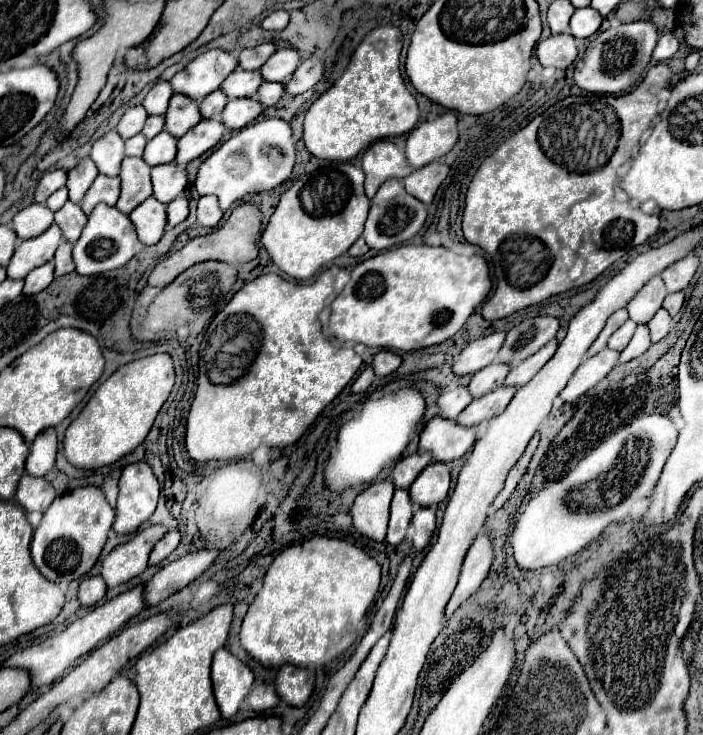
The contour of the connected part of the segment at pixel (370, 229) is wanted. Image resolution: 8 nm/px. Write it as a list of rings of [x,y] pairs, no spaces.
[[[393,178],[389,182],[385,182],[385,186],[381,186],[381,190],[371,200],[371,210],[369,210],[369,218],[365,222],[363,238],[369,244],[369,248],[373,248],[373,250],[387,250],[387,248],[399,246],[401,242],[413,238],[425,224],[425,218],[427,218],[425,204],[421,204],[413,196],[407,196],[403,182]]]

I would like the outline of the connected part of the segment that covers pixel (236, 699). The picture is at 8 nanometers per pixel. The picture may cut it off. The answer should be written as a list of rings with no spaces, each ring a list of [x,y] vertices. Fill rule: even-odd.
[[[221,648],[213,656],[211,680],[221,716],[231,718],[239,710],[239,704],[245,700],[253,684],[251,668],[235,658],[229,650]]]

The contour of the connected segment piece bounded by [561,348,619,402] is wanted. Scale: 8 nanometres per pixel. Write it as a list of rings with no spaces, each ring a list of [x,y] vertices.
[[[609,348],[587,358],[577,368],[577,372],[571,376],[567,386],[563,388],[561,398],[565,402],[575,402],[579,396],[583,396],[587,390],[591,390],[599,380],[603,380],[613,370],[613,366],[617,364],[617,358],[619,358],[619,352],[609,350]]]

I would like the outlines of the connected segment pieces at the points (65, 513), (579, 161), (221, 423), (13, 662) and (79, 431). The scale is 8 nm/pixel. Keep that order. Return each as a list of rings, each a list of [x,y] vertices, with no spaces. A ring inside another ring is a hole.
[[[83,486],[65,496],[57,496],[43,514],[31,540],[31,558],[35,568],[51,582],[71,582],[81,578],[97,562],[113,518],[115,510],[105,500],[101,488]]]
[[[657,64],[653,66],[647,76],[641,80],[641,84],[625,94],[625,96],[591,96],[591,98],[585,98],[581,102],[563,102],[563,106],[553,106],[551,110],[543,112],[541,116],[537,116],[533,122],[529,122],[523,130],[519,130],[517,134],[513,134],[509,140],[505,140],[489,158],[483,160],[483,164],[479,166],[479,170],[475,172],[469,188],[467,188],[467,198],[465,198],[465,212],[463,212],[463,234],[467,238],[467,242],[483,248],[495,262],[495,276],[497,276],[497,290],[493,292],[493,296],[483,304],[481,308],[481,316],[485,320],[501,320],[505,316],[511,316],[513,312],[517,310],[523,310],[527,306],[533,306],[533,304],[539,304],[541,300],[547,300],[549,296],[555,296],[555,294],[561,294],[561,292],[567,292],[571,288],[579,288],[583,284],[589,284],[591,280],[595,280],[605,268],[609,268],[615,260],[623,258],[631,248],[643,244],[649,236],[653,236],[659,228],[659,218],[655,214],[643,214],[639,208],[631,208],[627,202],[617,202],[615,200],[615,180],[617,180],[617,166],[621,166],[625,160],[631,158],[631,150],[633,146],[639,142],[641,134],[649,128],[651,120],[655,118],[657,114],[657,98],[653,94],[653,88],[655,88],[655,80],[667,80],[669,84],[669,78],[671,78],[671,70],[665,66],[665,64]]]
[[[331,266],[311,284],[293,284],[277,274],[263,274],[247,282],[213,318],[205,332],[197,392],[187,418],[185,448],[193,460],[241,460],[261,444],[275,448],[295,444],[323,408],[349,384],[361,366],[361,356],[351,348],[335,348],[321,334],[321,322],[317,318],[325,300],[333,294],[337,272],[339,268]]]
[[[139,584],[139,586],[133,586],[127,592],[117,594],[115,598],[107,600],[101,606],[93,606],[87,614],[83,614],[77,620],[73,620],[61,634],[57,634],[53,638],[47,638],[47,640],[43,640],[37,646],[25,648],[23,652],[13,654],[3,666],[17,666],[17,668],[29,670],[31,672],[31,680],[33,680],[33,688],[39,688],[43,684],[53,684],[67,668],[73,666],[75,660],[79,660],[81,656],[89,654],[101,640],[107,640],[111,634],[121,630],[125,622],[129,622],[133,616],[137,616],[141,610],[147,608],[143,592],[145,592],[145,584]]]
[[[153,354],[115,370],[91,396],[63,438],[63,456],[77,468],[107,466],[135,450],[149,434],[153,420],[175,384],[169,354]]]

